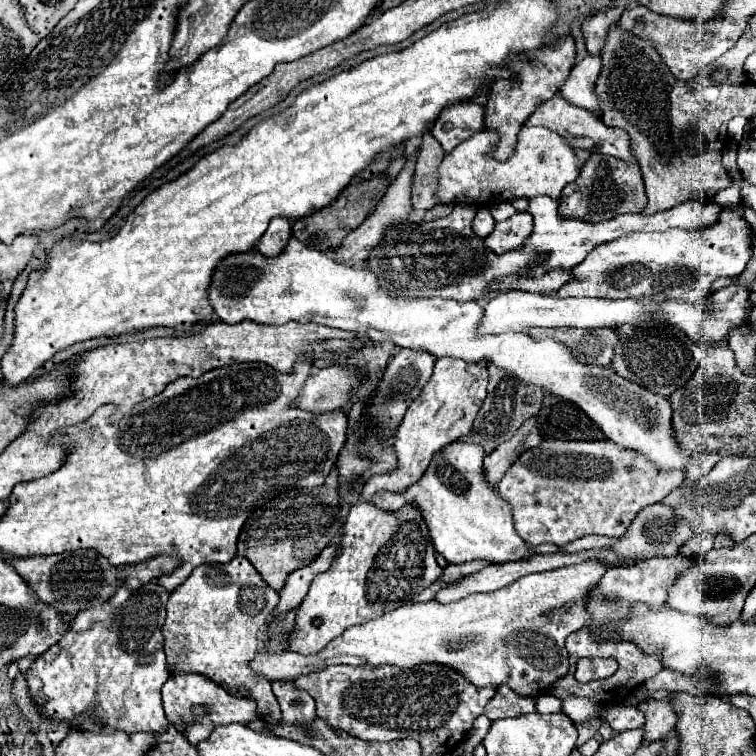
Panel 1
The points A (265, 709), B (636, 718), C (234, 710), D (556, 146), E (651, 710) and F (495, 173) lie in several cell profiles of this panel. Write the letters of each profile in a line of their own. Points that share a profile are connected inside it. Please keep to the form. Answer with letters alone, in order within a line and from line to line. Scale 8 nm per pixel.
A
B
C
D F
E

